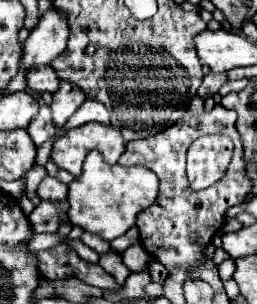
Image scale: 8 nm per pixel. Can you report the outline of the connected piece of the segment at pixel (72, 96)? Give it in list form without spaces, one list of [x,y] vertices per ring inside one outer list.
[[[62,81],[58,91],[54,93],[54,101],[50,105],[52,117],[54,117],[54,127],[62,129],[64,123],[74,115],[74,111],[86,101],[86,95],[82,93],[80,87],[74,87],[72,83]]]

